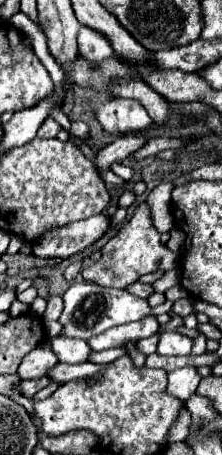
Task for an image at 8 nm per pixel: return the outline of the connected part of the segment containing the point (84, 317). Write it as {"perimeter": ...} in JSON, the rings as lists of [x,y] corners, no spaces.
{"perimeter":[[[84,281],[84,283],[74,283],[64,293],[64,311],[58,321],[62,325],[62,337],[88,341],[90,337],[100,335],[108,327],[124,325],[130,321],[140,321],[148,315],[152,315],[152,309],[144,299],[130,295],[124,289],[110,289],[110,287],[102,287],[102,285]]]}

